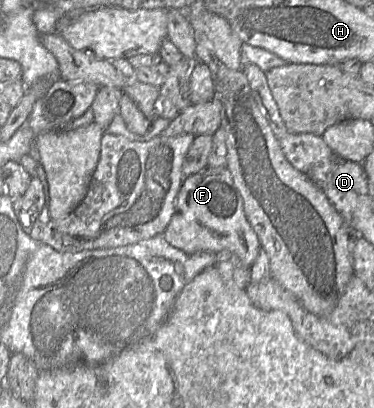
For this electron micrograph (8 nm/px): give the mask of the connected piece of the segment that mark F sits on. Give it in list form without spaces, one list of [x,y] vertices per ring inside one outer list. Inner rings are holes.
[[[226,166],[220,169],[206,167],[182,181],[174,213],[162,235],[171,246],[187,254],[203,251],[217,254],[228,250],[247,267],[261,250],[258,237],[246,219],[242,197]]]

